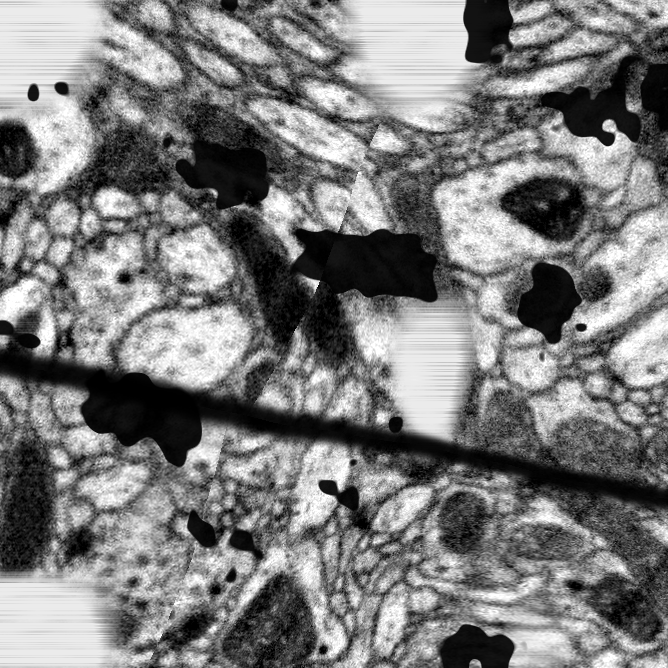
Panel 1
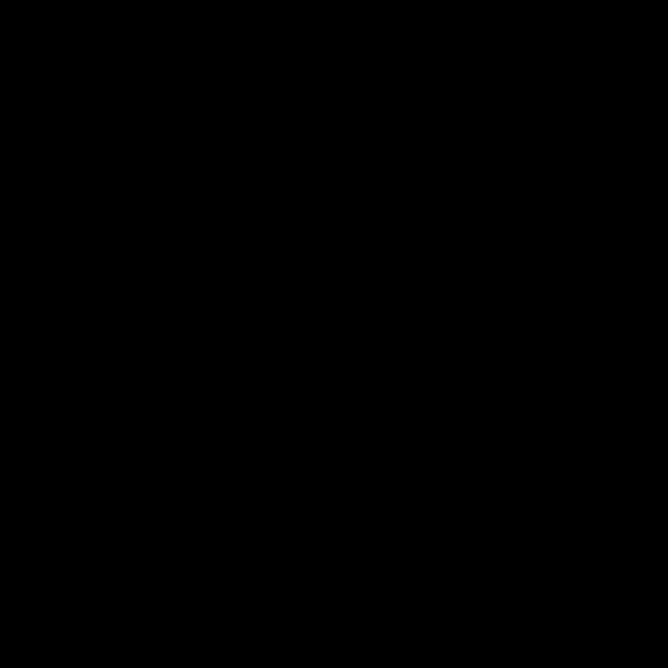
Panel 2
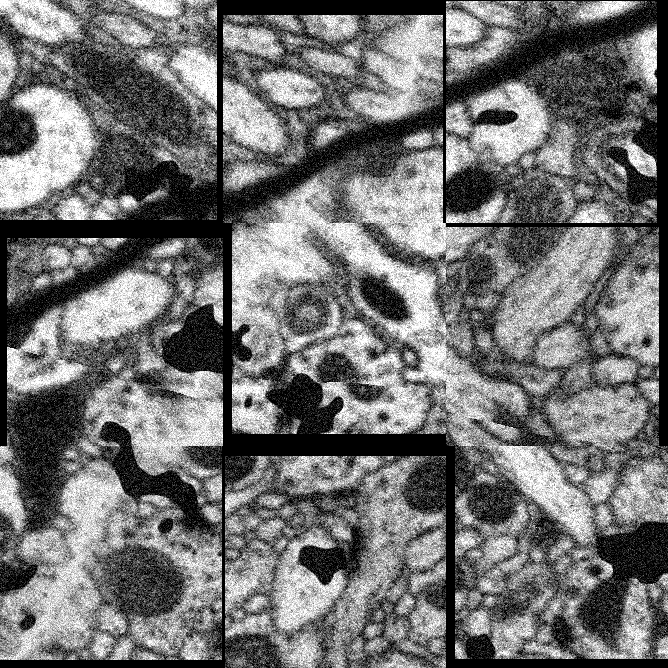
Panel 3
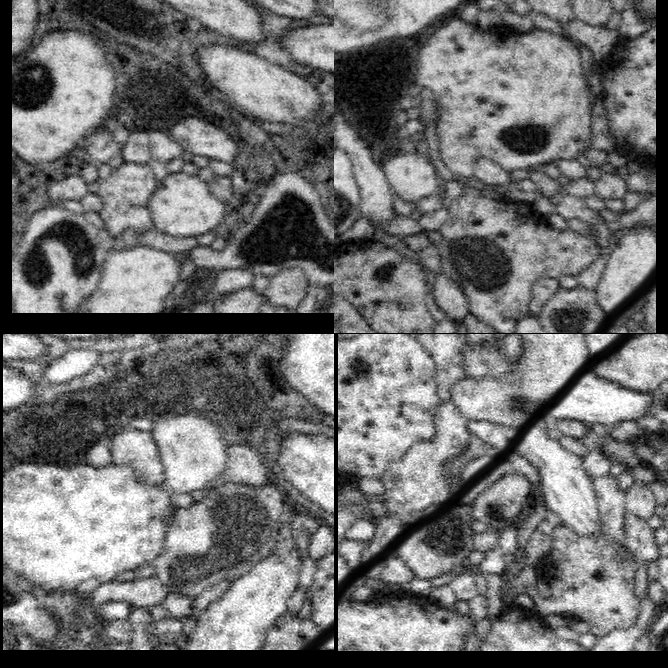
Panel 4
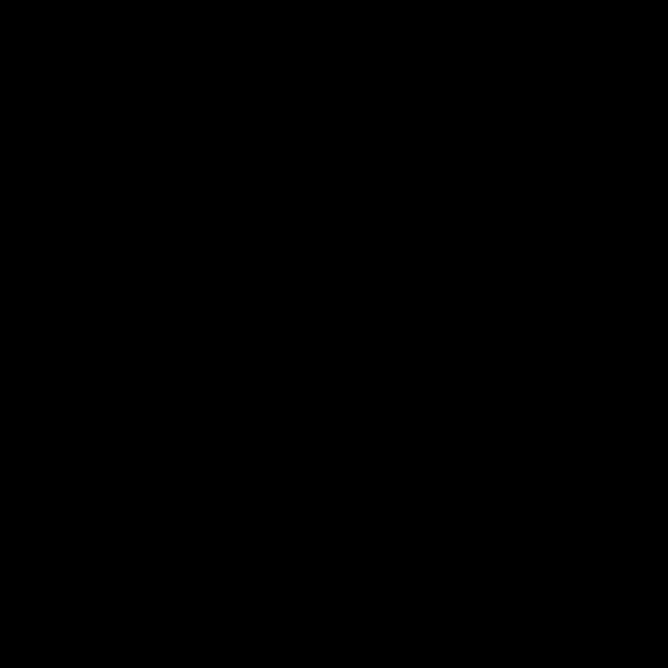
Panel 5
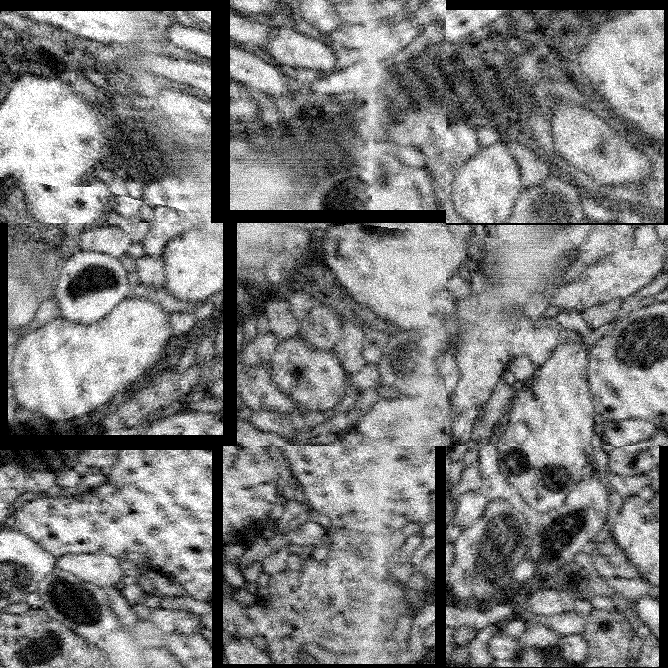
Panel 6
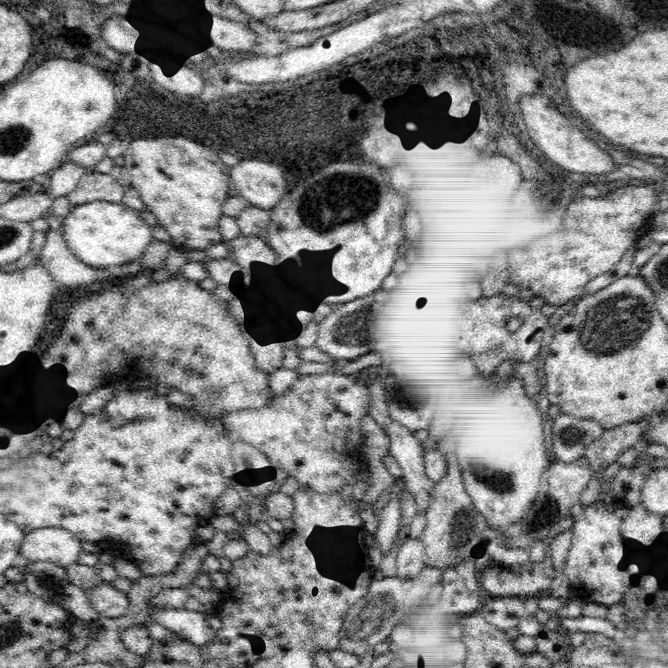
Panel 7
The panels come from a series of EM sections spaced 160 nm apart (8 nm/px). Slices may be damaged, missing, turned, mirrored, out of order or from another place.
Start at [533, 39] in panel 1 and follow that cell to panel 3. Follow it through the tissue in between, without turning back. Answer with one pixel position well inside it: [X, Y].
[456, 28]

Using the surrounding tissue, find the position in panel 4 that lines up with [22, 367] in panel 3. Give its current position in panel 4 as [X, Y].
[352, 23]

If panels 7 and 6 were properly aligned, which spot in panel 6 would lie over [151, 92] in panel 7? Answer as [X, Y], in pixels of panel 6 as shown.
[149, 117]

